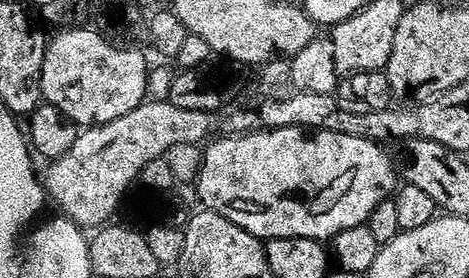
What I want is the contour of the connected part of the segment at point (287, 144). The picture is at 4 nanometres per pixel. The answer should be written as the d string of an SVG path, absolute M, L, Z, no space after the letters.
M292 126L229 133L227 137L209 141L200 154L200 169L194 183L199 205L218 212L218 216L226 216L226 220L238 224L238 228L246 228L246 232L261 240L278 236L331 240L342 228L365 225L370 212L398 186L398 170L384 152L385 147L362 136Z

